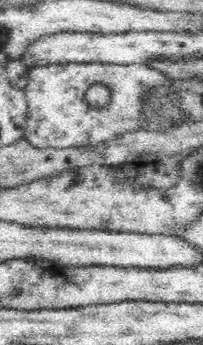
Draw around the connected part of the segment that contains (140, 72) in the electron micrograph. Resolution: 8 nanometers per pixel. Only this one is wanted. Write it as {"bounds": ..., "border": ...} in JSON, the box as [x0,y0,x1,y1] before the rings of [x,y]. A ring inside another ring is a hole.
{"bounds":[24,63,176,147],"border":[[[77,63],[41,65],[29,72],[29,80],[24,87],[28,100],[27,122],[25,124],[24,139],[34,147],[83,147],[99,144],[117,134],[125,134],[129,130],[142,129],[147,122],[143,114],[143,100],[151,90],[167,90],[169,94],[176,91],[174,83],[165,74],[155,70],[148,64],[103,64],[103,63]],[[93,84],[103,84],[111,91],[111,98],[103,108],[92,107],[86,101],[86,92]]]}

